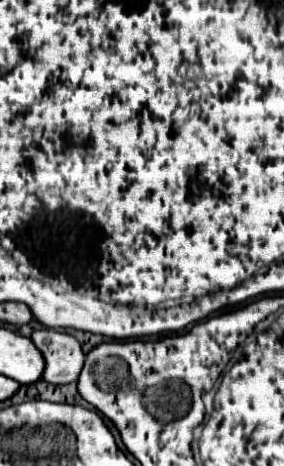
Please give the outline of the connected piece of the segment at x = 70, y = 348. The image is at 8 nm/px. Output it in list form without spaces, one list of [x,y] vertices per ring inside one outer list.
[[[38,329],[32,333],[32,341],[44,357],[44,381],[52,385],[76,381],[84,365],[84,353],[72,335],[56,329]]]

